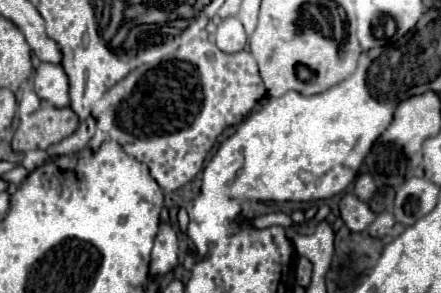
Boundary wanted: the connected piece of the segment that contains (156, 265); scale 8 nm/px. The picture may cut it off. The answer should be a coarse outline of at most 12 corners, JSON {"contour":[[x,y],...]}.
{"contour":[[160,224],[150,274],[164,276],[178,266],[178,234]]}

